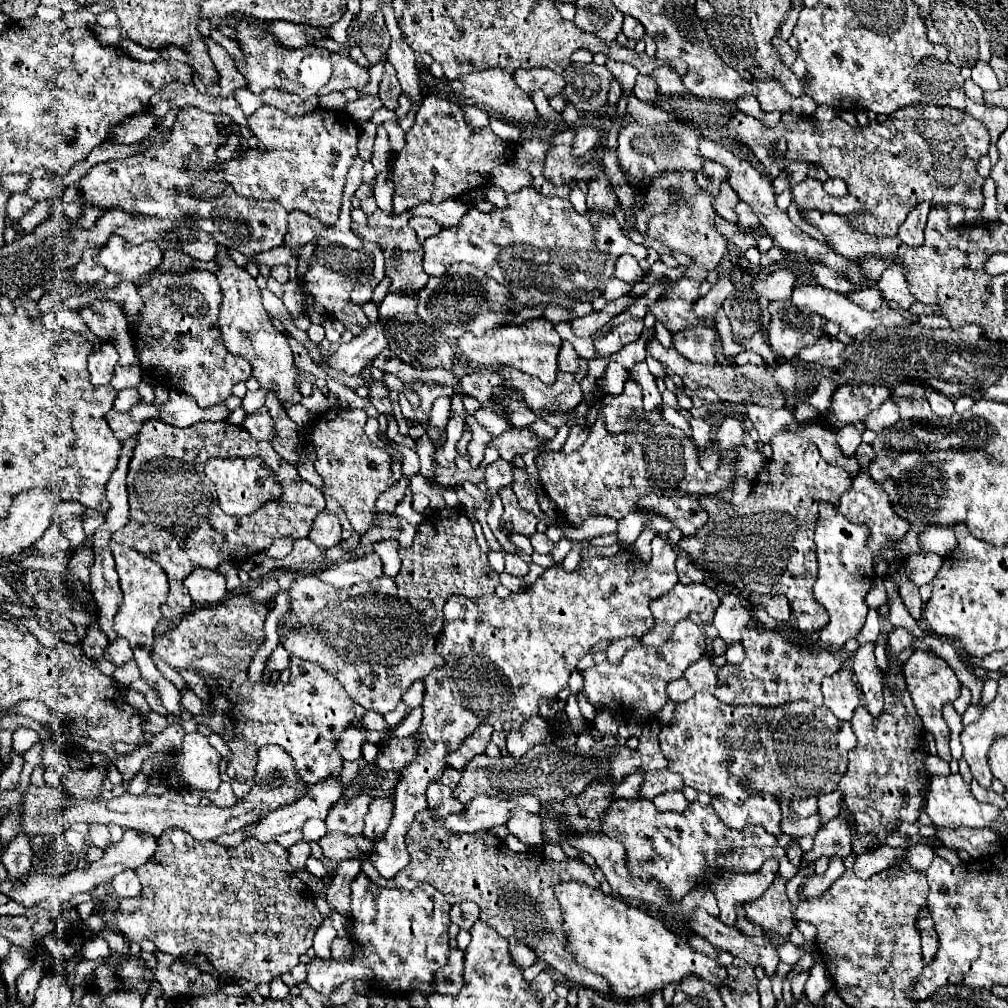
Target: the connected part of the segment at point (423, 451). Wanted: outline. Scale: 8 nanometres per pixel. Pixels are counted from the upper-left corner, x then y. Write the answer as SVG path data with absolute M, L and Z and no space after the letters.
M422 435L422 437L418 439L418 449L416 449L416 453L418 453L418 457L420 457L420 473L422 473L430 483L434 483L432 461L434 461L436 449L434 449L432 441L428 439L428 435Z

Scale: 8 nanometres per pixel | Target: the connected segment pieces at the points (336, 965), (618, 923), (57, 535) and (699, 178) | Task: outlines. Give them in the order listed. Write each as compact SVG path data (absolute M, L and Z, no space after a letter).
M360 871L352 881L352 913L350 913L350 941L354 955L350 961L314 957L306 965L306 983L322 995L330 995L346 981L366 981L384 987L370 987L374 993L404 997L410 991L432 995L436 971L448 963L448 925L450 905L446 897L432 885L420 885L414 891L378 887Z
M578 881L558 885L556 897L562 905L564 927L568 933L566 957L606 977L616 997L646 997L670 983L680 985L690 975L696 975L716 987L728 985L728 973L718 965L718 961L692 951L682 937L640 909L628 907L622 901L604 895L600 889L592 889Z
M52 521L52 525L44 533L44 537L34 547L38 553L48 553L48 555L56 555L56 553L68 555L70 553L70 541L62 533L58 521Z
M704 161L704 167L694 175L696 175L696 183L714 197L720 191L720 183L726 181L726 169L714 161Z

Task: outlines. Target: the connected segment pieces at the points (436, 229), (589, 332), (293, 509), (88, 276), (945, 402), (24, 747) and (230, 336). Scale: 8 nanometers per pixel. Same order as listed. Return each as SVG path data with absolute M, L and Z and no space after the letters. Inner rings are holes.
M412 217L410 227L418 233L418 243L424 245L424 241L432 235L438 235L444 227L440 227L432 217Z
M608 303L600 313L590 313L586 317L574 319L572 321L572 331L576 337L592 337L598 329L602 329L614 315L616 315L616 307L612 303Z
M150 419L142 425L138 433L138 445L130 463L128 471L128 495L130 495L130 521L124 525L112 539L120 545L132 547L134 551L140 551L144 555L150 555L150 559L156 559L160 567L164 567L168 575L169 592L167 601L162 605L162 615L167 619L180 619L192 611L193 601L184 587L183 581L194 571L194 567L208 567L216 569L224 561L240 561L244 563L252 555L258 555L266 551L274 539L288 537L288 539L302 539L308 535L312 519L324 511L324 495L308 481L300 479L296 467L282 459L272 445L254 441L244 427L232 425L228 421L200 421L188 429L178 429L172 425L166 425L158 419ZM258 455L266 461L266 467L274 469L278 481L284 487L284 493L278 501L270 501L270 515L246 515L246 517L230 517L226 515L216 496L214 484L204 475L204 463L212 457L248 457Z
M84 251L82 261L76 267L76 275L70 279L72 283L80 285L80 283L100 283L102 281L106 273L102 271L102 267L96 267L94 257L96 257L96 251Z
M924 387L924 391L926 391L926 399L928 399L928 403L936 415L950 417L954 413L954 403L946 395L934 391L932 387Z
M20 727L20 729L14 731L14 737L12 737L12 747L14 747L14 751L26 753L34 743L38 743L38 733L36 733L34 729Z
M218 245L218 253L214 261L218 263L218 269L214 275L218 277L218 283L222 287L218 327L222 331L222 341L226 349L250 361L252 375L258 379L262 389L270 391L272 383L276 383L278 385L276 395L282 401L282 405L284 401L300 403L300 391L296 387L296 367L292 361L292 349L288 345L288 337L274 327L270 315L262 307L262 297L256 281L246 273L246 269L236 267L226 247Z

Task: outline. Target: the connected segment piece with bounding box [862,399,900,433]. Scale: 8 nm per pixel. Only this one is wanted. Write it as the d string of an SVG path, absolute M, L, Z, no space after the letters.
M888 399L888 401L884 401L880 405L880 409L874 409L872 413L868 413L862 423L866 425L866 429L870 429L874 433L880 433L882 429L886 429L886 427L890 427L890 425L894 425L898 421L900 421L898 407L896 407L896 403L892 399Z

